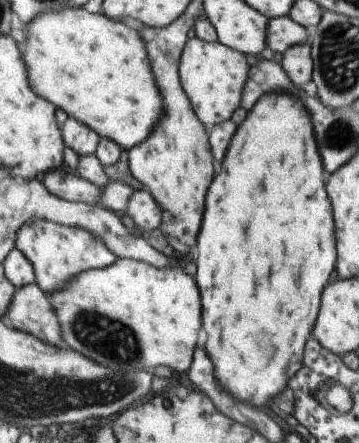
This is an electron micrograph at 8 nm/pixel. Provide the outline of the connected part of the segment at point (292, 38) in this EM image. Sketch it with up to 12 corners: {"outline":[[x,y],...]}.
{"outline":[[288,16],[268,20],[268,54],[310,40]]}

